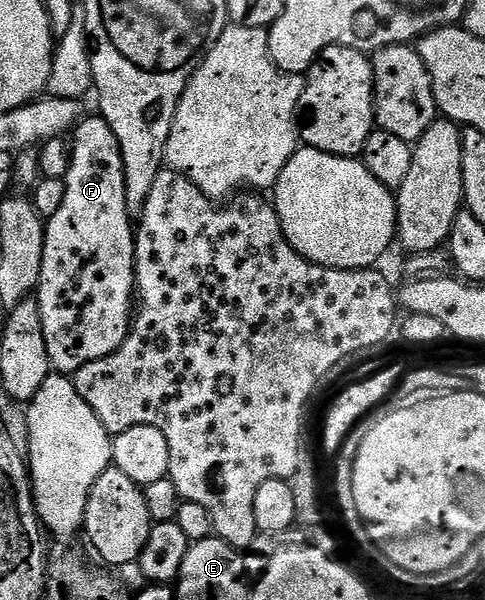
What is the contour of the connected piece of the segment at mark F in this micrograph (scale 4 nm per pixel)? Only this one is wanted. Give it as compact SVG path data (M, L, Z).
M101 117L83 118L72 131L72 146L70 148L70 168L66 174L66 192L64 193L64 205L56 209L56 213L46 223L46 240L44 241L44 261L40 269L40 281L36 288L36 298L40 305L40 321L44 325L44 345L48 345L48 357L50 366L55 372L67 377L73 376L84 365L92 361L100 361L100 357L108 357L128 337L132 322L132 308L136 303L136 284L134 282L134 241L135 228L128 209L126 208L126 194L124 193L124 161L120 153L120 141L116 141L116 133Z

